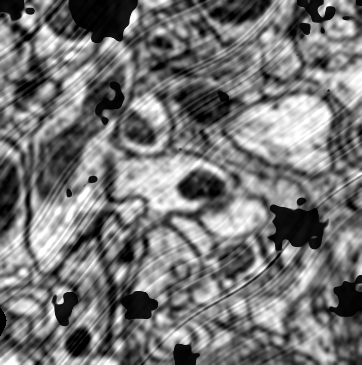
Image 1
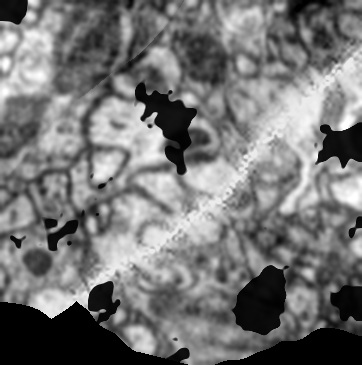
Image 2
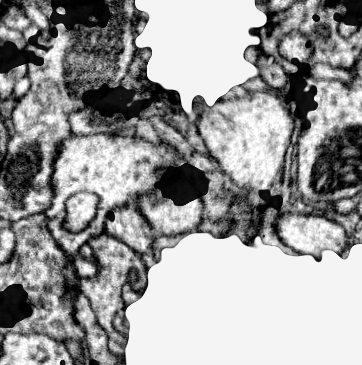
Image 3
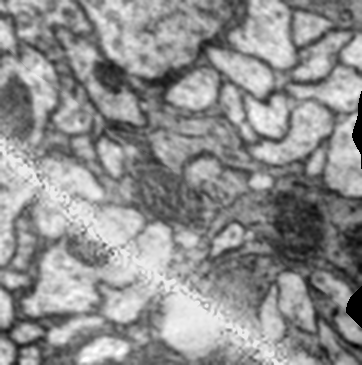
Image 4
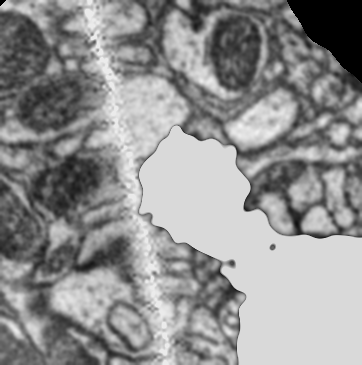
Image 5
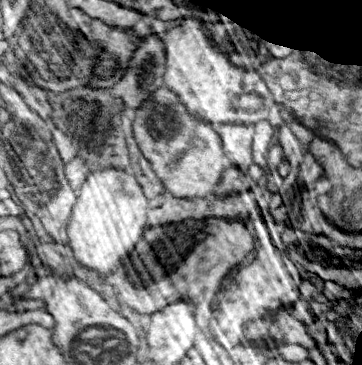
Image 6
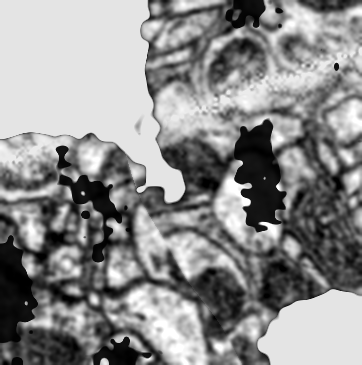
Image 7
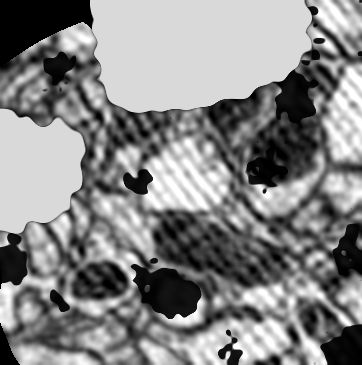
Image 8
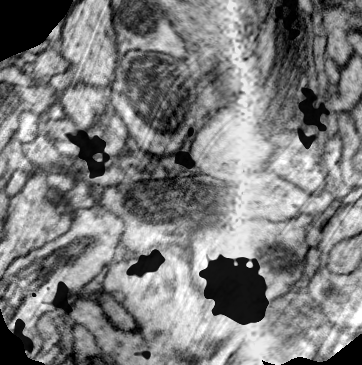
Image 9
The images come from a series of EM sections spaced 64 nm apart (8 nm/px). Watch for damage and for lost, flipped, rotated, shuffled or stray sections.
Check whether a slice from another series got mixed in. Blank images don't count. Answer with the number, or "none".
4

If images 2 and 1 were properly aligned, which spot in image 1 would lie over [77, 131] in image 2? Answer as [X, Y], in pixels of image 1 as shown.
[89, 198]

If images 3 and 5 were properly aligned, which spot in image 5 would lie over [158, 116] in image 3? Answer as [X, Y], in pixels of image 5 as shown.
[94, 205]

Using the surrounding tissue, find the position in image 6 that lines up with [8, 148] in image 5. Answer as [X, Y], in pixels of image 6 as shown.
[32, 109]

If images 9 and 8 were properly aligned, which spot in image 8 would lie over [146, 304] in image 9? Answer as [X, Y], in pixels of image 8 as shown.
[248, 354]

